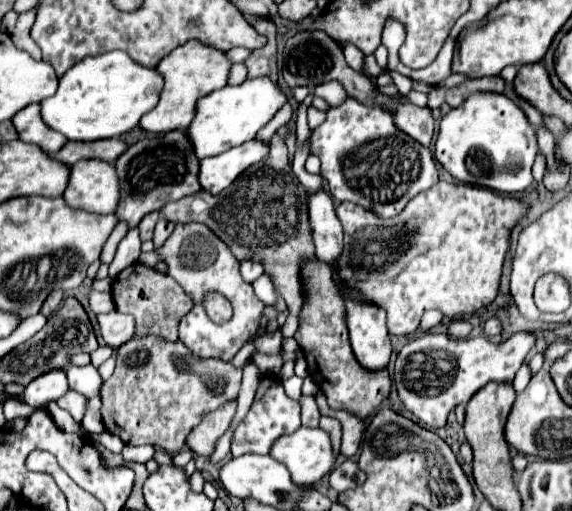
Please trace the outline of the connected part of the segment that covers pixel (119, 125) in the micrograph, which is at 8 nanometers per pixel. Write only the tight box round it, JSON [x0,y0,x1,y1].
[41,51,163,141]

